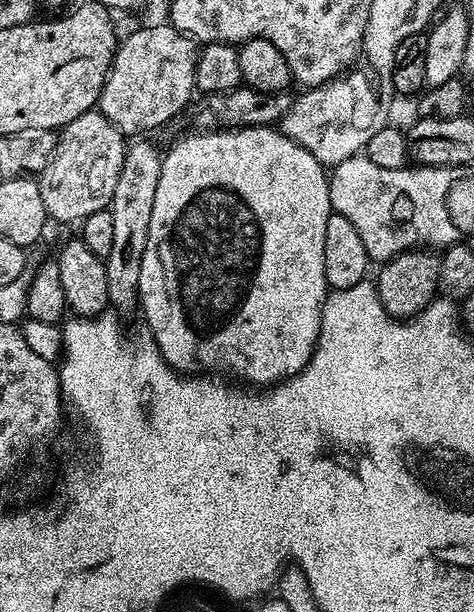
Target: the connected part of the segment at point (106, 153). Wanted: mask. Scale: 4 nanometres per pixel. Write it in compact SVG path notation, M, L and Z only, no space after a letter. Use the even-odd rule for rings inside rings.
M99 111L78 115L56 138L56 150L50 163L38 175L42 203L49 218L55 221L85 221L94 211L107 209L122 171L126 148L125 134L114 127Z

